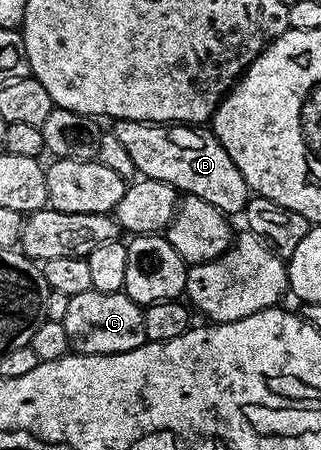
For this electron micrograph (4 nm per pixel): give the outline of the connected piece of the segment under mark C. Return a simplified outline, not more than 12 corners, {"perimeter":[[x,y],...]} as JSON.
{"perimeter":[[96,289],[67,298],[63,320],[79,355],[148,342],[144,306]]}

